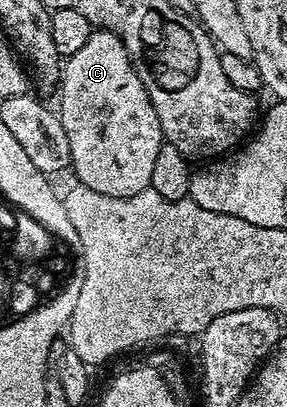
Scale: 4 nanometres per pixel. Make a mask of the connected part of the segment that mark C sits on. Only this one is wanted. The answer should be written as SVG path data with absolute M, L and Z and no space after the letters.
M101 30L91 31L88 43L80 49L80 54L69 57L65 61L60 81L60 96L61 92L62 108L60 107L60 115L64 130L68 134L70 163L72 165L72 172L78 175L77 183L88 190L96 190L96 194L111 196L112 198L130 198L131 196L147 191L150 187L150 179L152 178L152 166L156 163L156 154L160 154L164 137L162 135L162 127L160 126L160 118L156 118L156 110L152 106L152 102L148 98L148 94L144 90L140 78L134 73L134 67L124 50L121 40L111 34L111 32L103 32Z

